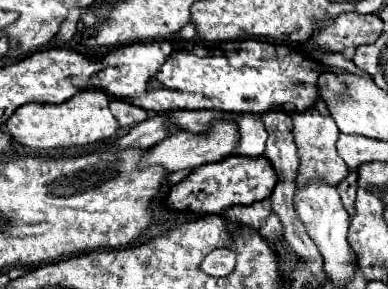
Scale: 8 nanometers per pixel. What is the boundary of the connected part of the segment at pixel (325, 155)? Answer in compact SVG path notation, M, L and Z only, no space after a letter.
M310 108L306 112L294 112L292 120L294 120L292 132L294 132L296 148L300 154L300 170L296 176L296 188L304 188L308 182L316 178L332 186L342 182L350 170L348 170L348 164L336 152L336 140L340 130L336 128L336 122L332 120L332 116L322 116L318 110Z

